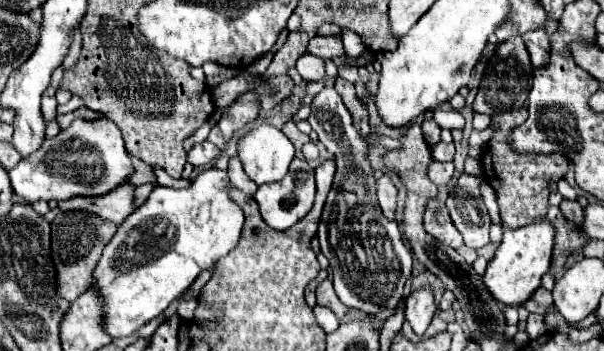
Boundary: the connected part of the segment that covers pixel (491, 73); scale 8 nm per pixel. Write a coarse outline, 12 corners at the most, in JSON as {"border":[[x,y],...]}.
{"border":[[522,37],[498,43],[474,113],[524,107],[532,63]]}

